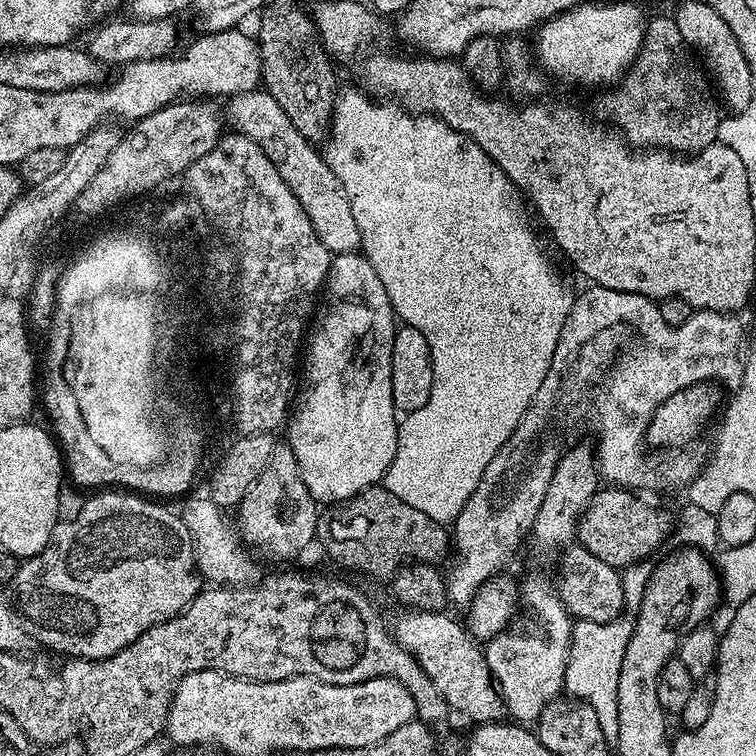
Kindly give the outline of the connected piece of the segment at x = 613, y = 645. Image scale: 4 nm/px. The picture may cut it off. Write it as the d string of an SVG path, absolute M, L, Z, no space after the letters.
M620 618L608 624L577 619L570 635L564 675L563 691L571 699L581 700L594 710L598 726L602 726L602 734L610 742L615 741L618 734L618 674L622 670L622 654L626 654L634 627L633 621L626 619Z

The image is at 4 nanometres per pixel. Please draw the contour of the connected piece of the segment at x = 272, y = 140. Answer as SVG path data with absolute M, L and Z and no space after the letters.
M265 89L239 92L227 101L226 120L235 127L239 135L250 138L269 158L278 170L282 180L310 218L314 232L319 240L331 252L353 252L360 248L361 231L354 219L354 210L350 207L349 195L342 182L329 168L319 149L287 117L282 106Z

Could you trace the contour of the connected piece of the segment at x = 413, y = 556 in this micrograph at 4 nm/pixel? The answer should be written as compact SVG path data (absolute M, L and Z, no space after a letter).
M383 486L367 488L347 502L325 507L316 518L316 540L342 567L385 578L395 576L404 564L440 562L450 552L450 532L445 525L426 518L414 506L406 506Z

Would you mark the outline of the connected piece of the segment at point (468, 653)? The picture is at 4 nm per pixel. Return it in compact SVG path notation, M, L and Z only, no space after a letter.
M401 611L396 620L394 639L401 648L412 655L420 664L420 669L434 682L438 694L448 704L453 713L461 712L473 725L491 724L505 719L506 705L500 695L492 671L484 657L484 648L460 624L439 612Z

